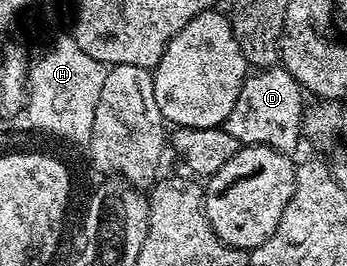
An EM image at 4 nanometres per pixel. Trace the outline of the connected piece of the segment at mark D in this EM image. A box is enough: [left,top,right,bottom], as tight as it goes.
[221,65,305,153]

